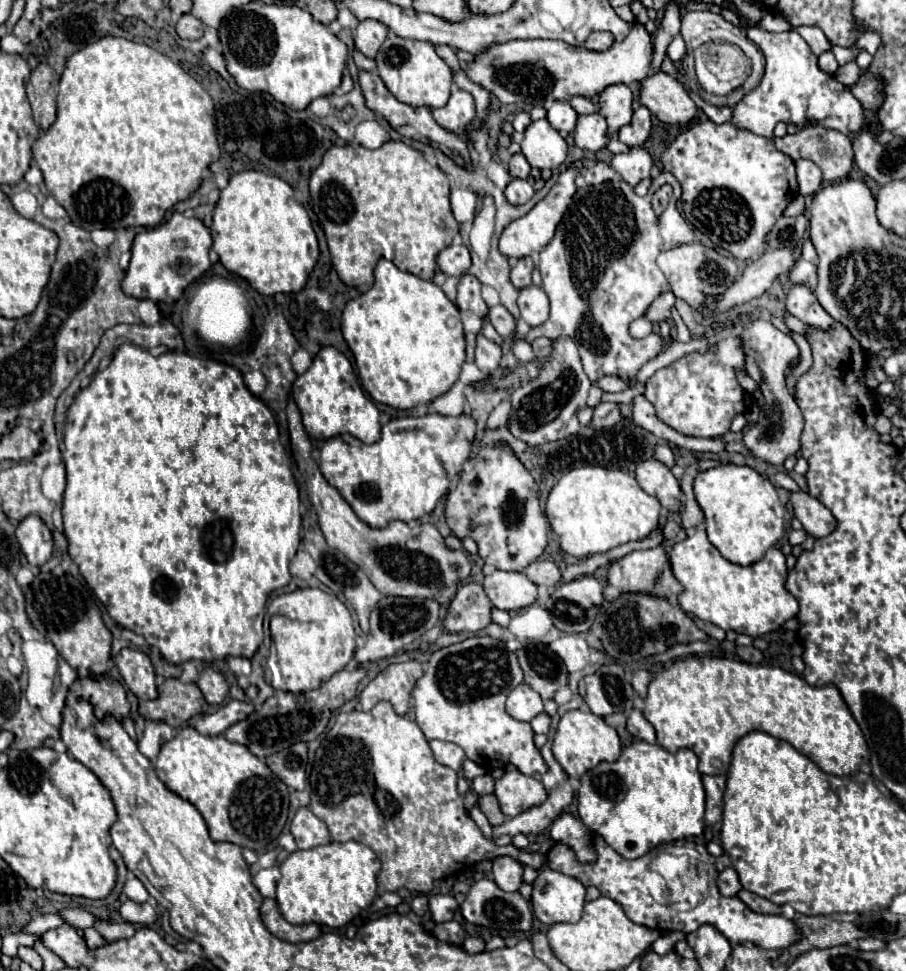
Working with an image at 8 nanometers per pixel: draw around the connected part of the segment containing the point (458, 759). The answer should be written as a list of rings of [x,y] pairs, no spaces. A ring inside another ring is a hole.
[[[431,740],[429,746],[431,746],[431,750],[433,750],[439,764],[449,766],[453,770],[461,770],[463,760],[465,760],[465,752],[457,744],[443,742],[443,740]]]

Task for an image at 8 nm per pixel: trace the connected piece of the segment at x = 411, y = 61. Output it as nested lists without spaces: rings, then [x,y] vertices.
[[[389,32],[375,62],[381,80],[397,100],[409,106],[429,106],[429,108],[441,108],[443,104],[447,104],[453,86],[453,72],[445,64],[445,60],[435,52],[435,46],[431,42],[401,38]]]

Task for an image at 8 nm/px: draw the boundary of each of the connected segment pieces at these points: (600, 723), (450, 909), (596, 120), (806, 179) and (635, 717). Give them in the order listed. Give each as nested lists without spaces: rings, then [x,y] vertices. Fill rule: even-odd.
[[[569,710],[557,726],[555,738],[553,738],[553,756],[561,764],[561,768],[571,776],[571,778],[581,778],[585,772],[595,768],[599,762],[615,762],[621,754],[621,742],[617,732],[605,724],[603,718],[591,714],[591,712],[581,712],[581,710]]]
[[[437,894],[437,896],[429,896],[429,908],[431,908],[433,920],[441,924],[441,922],[447,922],[447,920],[457,918],[459,904],[449,894]]]
[[[589,114],[589,116],[579,116],[577,128],[575,128],[575,144],[583,150],[599,152],[607,146],[609,142],[609,132],[607,132],[607,122],[601,114]]]
[[[811,160],[795,162],[797,182],[799,182],[799,194],[809,198],[821,188],[821,168]]]
[[[633,710],[631,716],[627,718],[627,732],[639,740],[645,740],[649,744],[655,744],[655,730],[653,726],[643,718],[639,710]]]

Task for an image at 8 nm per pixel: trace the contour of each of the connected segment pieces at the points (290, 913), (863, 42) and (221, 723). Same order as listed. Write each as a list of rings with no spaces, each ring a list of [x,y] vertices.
[[[329,842],[325,846],[317,846],[311,850],[297,850],[287,856],[287,860],[279,866],[281,878],[277,882],[275,900],[285,920],[291,924],[319,924],[327,928],[341,928],[361,910],[365,910],[373,898],[377,896],[377,872],[381,868],[379,858],[371,848],[359,842]]]
[[[865,32],[857,42],[855,46],[859,48],[879,48],[881,40],[879,40],[879,32]]]
[[[231,700],[217,708],[213,714],[201,714],[191,720],[187,720],[189,726],[197,728],[203,736],[219,736],[223,734],[229,726],[237,724],[239,720],[245,720],[253,712],[253,706],[247,702]]]

